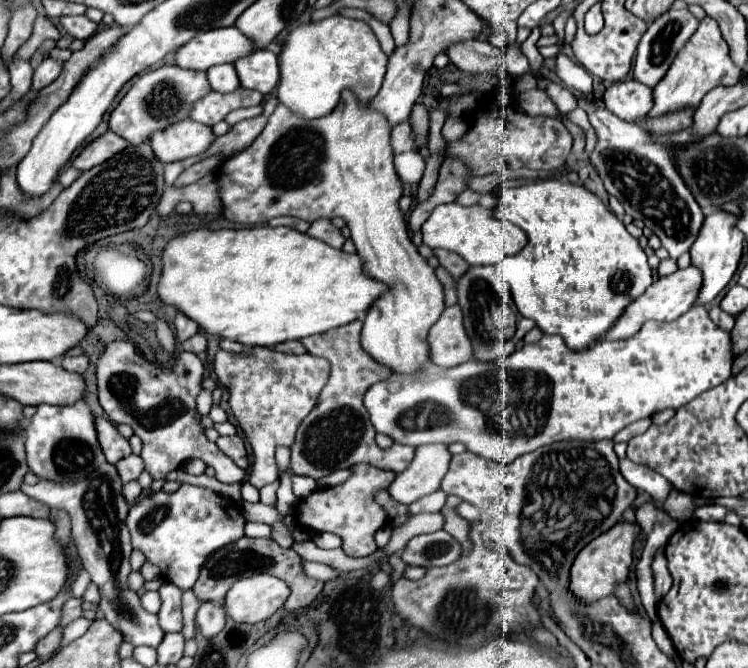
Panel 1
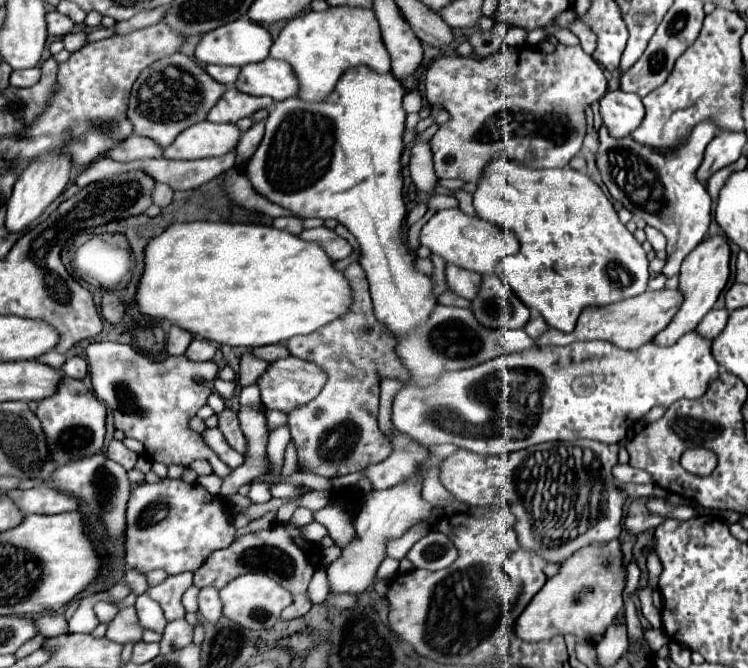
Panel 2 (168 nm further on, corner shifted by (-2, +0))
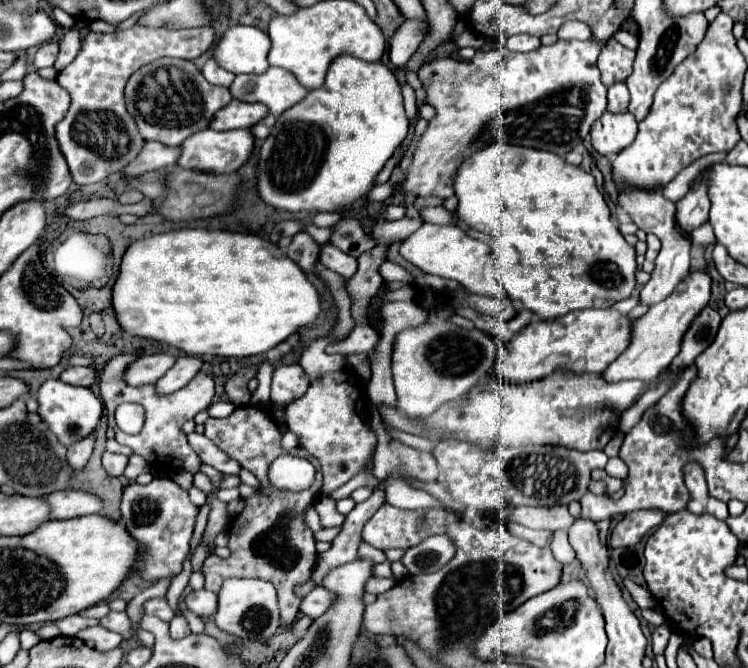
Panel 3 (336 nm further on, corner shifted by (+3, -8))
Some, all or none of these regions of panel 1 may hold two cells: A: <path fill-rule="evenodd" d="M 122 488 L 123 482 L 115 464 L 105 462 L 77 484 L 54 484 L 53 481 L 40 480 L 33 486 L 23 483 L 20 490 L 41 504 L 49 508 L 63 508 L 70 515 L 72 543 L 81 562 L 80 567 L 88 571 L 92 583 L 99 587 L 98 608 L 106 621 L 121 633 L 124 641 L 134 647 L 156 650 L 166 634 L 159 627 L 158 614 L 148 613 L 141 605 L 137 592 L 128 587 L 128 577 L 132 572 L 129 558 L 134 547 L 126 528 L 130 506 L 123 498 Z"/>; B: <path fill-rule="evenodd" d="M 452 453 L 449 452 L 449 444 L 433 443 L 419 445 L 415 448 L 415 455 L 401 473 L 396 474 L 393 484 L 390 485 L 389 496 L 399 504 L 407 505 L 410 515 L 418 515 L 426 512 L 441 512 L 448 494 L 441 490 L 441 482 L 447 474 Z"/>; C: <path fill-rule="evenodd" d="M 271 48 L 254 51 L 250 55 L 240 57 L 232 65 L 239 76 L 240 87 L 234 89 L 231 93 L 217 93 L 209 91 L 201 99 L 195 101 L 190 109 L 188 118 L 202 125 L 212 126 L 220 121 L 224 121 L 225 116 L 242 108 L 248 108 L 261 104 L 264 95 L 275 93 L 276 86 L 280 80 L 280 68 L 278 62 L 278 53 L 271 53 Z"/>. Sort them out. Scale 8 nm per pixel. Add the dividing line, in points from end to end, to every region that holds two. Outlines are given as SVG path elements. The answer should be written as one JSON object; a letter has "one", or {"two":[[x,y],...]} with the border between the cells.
{"A":"one","B":{"two":[[439,487],[436,491],[423,495],[408,506]]},"C":{"two":[[240,87],[243,86],[257,90],[263,95]]}}

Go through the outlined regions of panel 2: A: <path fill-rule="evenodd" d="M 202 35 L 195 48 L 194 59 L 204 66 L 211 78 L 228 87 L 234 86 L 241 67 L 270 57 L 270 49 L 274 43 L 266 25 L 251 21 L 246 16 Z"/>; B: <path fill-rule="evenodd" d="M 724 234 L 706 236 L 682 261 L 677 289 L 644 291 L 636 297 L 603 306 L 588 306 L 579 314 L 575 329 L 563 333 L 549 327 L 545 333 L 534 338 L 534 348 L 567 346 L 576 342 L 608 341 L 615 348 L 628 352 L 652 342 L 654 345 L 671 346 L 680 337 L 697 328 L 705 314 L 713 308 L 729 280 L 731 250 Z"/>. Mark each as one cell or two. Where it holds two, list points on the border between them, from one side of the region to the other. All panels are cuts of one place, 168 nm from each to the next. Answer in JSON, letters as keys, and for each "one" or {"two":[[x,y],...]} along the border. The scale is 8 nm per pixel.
{"A":{"two":[[204,66],[212,63],[240,67]]},"B":{"two":[[678,287],[678,291],[682,295],[680,304],[667,324],[650,341]]}}

